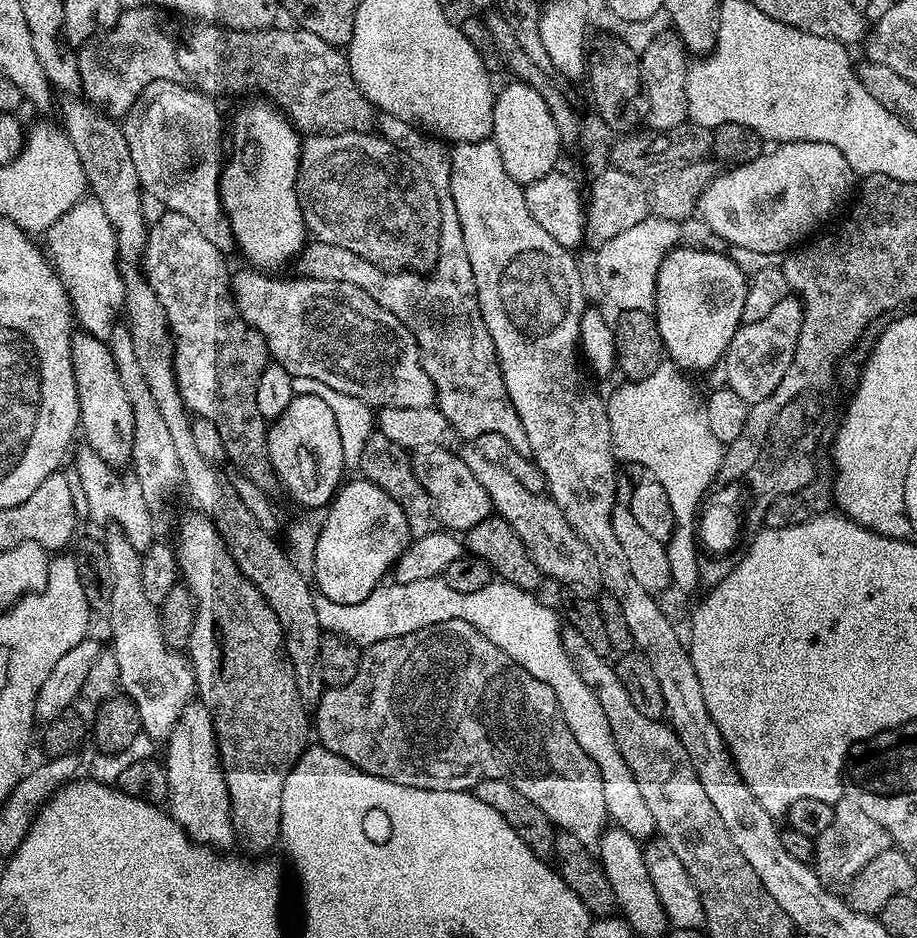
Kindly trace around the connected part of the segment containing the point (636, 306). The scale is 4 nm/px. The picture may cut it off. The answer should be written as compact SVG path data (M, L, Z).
M652 216L649 220L638 222L638 226L630 226L630 230L622 230L622 234L614 234L610 242L595 249L596 280L604 291L604 296L616 307L616 310L629 312L630 310L648 310L656 303L656 279L660 263L668 257L669 252L681 243L681 225L674 220L667 220L661 216Z

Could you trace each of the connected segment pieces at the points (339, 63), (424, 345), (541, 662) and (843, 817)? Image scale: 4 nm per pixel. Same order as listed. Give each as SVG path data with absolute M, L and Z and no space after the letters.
M216 22L197 25L178 40L176 57L181 73L188 75L199 91L216 98L219 92L248 92L253 88L301 129L312 128L308 130L316 134L366 132L373 127L373 106L356 87L348 57L337 45L322 42L318 34L299 26L239 32Z
M384 114L378 120L378 132L385 140L391 140L392 145L401 150L413 150L412 148L428 148L432 144L432 168L430 167L430 179L433 183L433 188L436 191L436 196L441 199L440 202L440 254L437 260L437 267L429 271L427 275L419 272L409 272L407 270L389 270L379 264L372 264L366 258L362 258L358 254L354 254L350 250L342 250L342 246L334 246L333 244L322 244L319 242L312 242L301 251L300 255L295 257L294 265L301 277L311 278L313 280L329 280L330 282L346 282L358 286L362 290L366 290L366 294L370 294L370 298L374 298L374 302L378 302L378 306L382 306L386 310L390 310L390 314L394 314L394 318L398 318L406 326L406 330L410 330L410 334L416 339L416 344L420 348L420 361L426 370L426 374L430 376L430 382L436 388L436 399L434 401L435 407L440 409L440 412L448 420L448 425L452 427L453 433L457 437L469 436L475 438L482 434L502 434L502 438L506 438L506 442L510 442L510 446L514 446L514 450L530 453L530 442L526 438L526 430L522 430L522 422L518 418L518 410L514 410L514 406L508 397L508 391L504 385L504 379L500 373L500 363L496 357L496 347L490 338L490 334L484 325L484 319L480 313L480 303L478 302L478 294L476 293L476 283L474 282L474 270L470 266L470 260L466 254L466 238L462 238L462 222L458 222L458 210L454 206L452 196L448 194L448 182L450 166L452 165L452 153L449 145L445 141L436 138L433 139L431 135L425 134L419 128L415 128L410 122L402 122L402 118L394 118L393 116Z
M442 578L405 584L384 582L379 588L374 589L370 598L362 598L362 602L354 606L346 606L342 602L330 602L330 598L317 595L314 614L318 614L318 622L325 633L345 636L350 642L361 646L391 636L410 634L419 628L451 620L470 622L470 626L486 634L486 638L490 638L490 642L494 642L498 650L510 654L510 658L514 658L514 662L518 662L522 670L534 674L534 678L552 687L554 698L558 698L560 713L564 715L566 726L570 726L570 734L578 738L578 746L586 750L586 754L596 763L602 774L602 786L608 804L610 806L622 804L621 828L631 832L633 837L639 840L649 839L656 829L638 782L616 746L610 724L603 714L602 707L599 706L594 690L586 686L579 677L575 662L563 648L562 620L557 609L543 604L538 597L539 595L503 582L482 586L482 590L474 590L474 594L458 594L458 590L450 590L450 586L446 586Z
M847 794L841 795L840 801L834 805L834 822L830 822L827 830L822 830L822 834L815 837L814 840L814 867L816 877L820 879L821 884L825 886L847 885L849 880L870 862L870 858L878 858L882 850L893 847L890 834L874 822L854 802L854 798Z

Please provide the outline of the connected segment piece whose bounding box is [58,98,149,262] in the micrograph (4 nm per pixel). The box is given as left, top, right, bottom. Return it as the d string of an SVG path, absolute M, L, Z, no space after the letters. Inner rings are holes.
M64 98L61 104L59 101L58 112L59 108L61 120L59 123L74 146L74 154L78 154L78 162L82 162L82 170L86 174L88 183L87 191L92 198L102 204L113 230L116 231L119 259L124 262L139 261L148 237L149 225L146 220L144 224L144 204L140 201L140 196L142 197L140 179L134 170L134 164L130 162L130 152L126 146L123 127L84 98Z

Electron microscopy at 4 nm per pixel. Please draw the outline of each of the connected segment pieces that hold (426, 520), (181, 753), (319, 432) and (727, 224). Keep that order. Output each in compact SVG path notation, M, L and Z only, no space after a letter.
M373 430L362 446L358 472L363 479L386 490L386 494L390 494L390 498L394 498L398 506L402 506L402 514L406 514L406 526L410 526L412 540L437 531L436 507L432 505L430 494L426 494L422 482L418 482L416 471L412 469L412 456L405 448L398 446L398 442L390 442L386 434Z
M199 702L187 704L166 741L168 757L162 763L169 778L167 811L182 826L182 830L197 844L213 850L228 850L237 843L232 829L230 794L226 790L226 778L220 765L220 751L216 745L216 731L210 712Z
M314 394L293 395L280 417L267 425L266 443L275 479L288 491L290 499L297 500L304 508L323 509L331 504L342 484L340 475L345 475L346 469L338 422L334 422L334 413L322 398Z
M790 142L776 144L771 150L760 153L754 162L746 162L721 171L704 187L700 195L698 216L708 223L708 228L716 236L721 236L731 247L745 247L758 250L761 254L784 254L805 238L811 237L816 227L847 198L853 195L858 177L850 162L842 158L842 150L826 142Z

